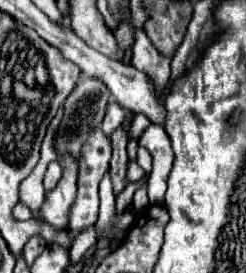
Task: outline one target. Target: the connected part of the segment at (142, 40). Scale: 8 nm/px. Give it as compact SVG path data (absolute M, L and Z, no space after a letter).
M135 31L135 45L131 49L131 65L147 73L155 81L155 85L159 85L159 89L163 89L163 85L169 79L169 59L163 57L153 47L151 39L141 31L139 33Z

